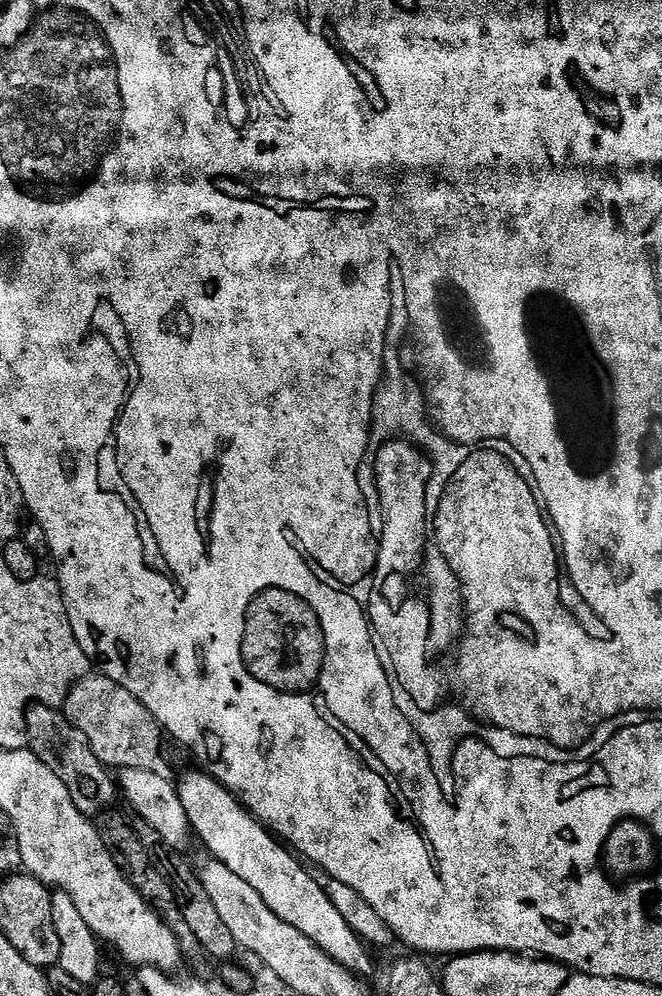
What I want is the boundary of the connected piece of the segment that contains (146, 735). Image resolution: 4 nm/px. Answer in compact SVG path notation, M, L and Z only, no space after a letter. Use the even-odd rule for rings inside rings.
M89 674L73 684L62 709L64 717L82 734L86 734L86 742L104 767L109 770L133 768L134 770L150 770L150 774L158 774L162 778L172 780L172 764L168 761L168 752L164 749L166 733L160 724L126 690L126 686L118 686L109 676Z

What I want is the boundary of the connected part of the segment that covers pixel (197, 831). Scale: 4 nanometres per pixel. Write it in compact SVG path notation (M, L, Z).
M199 771L188 772L178 780L178 791L191 831L195 839L197 836L212 851L209 852L211 859L234 870L242 882L250 882L250 886L258 890L262 902L266 902L282 922L290 922L294 930L302 930L302 934L306 934L306 938L310 938L310 942L318 945L327 956L334 958L334 962L346 966L346 970L361 978L368 978L372 972L373 955L369 945L354 934L350 926L346 926L342 914L334 910L330 898L326 898L322 886L318 886L315 875L311 871L308 873L309 869L232 793L227 792L207 771Z

